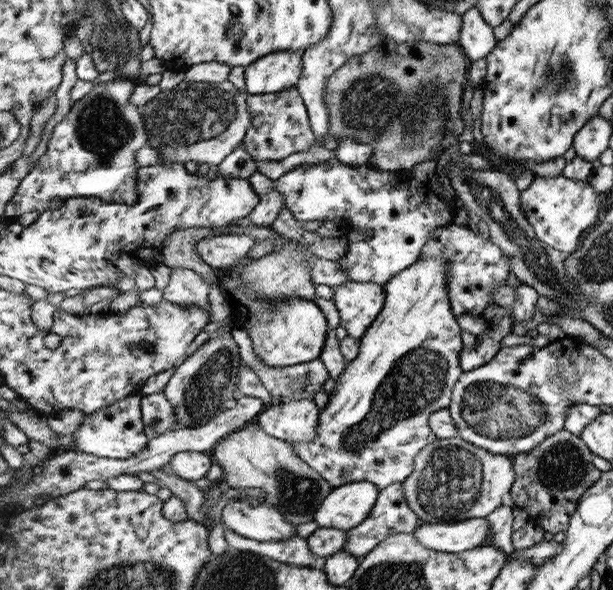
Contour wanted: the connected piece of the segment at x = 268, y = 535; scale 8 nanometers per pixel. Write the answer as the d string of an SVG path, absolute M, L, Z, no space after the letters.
M235 498L222 508L225 526L245 538L259 542L287 540L297 534L296 526L266 502L252 506L246 498Z

